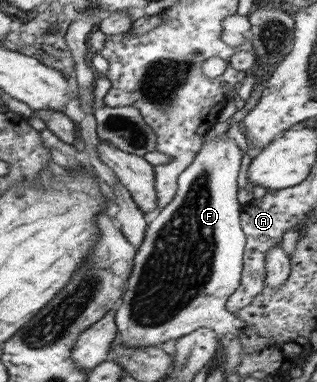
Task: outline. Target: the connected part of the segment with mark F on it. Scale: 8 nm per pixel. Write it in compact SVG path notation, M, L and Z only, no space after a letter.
M219 134L215 136L212 140L204 142L203 145L198 150L198 153L194 155L192 163L182 171L177 178L176 192L172 197L172 200L163 206L158 212L158 215L146 225L144 236L142 242L135 249L133 256L132 270L130 271L130 276L126 281L122 297L118 301L115 311L115 329L116 333L120 335L120 342L125 347L145 347L145 346L158 346L166 340L177 339L197 328L209 328L213 330L218 337L223 336L223 334L236 334L242 328L241 320L236 316L236 314L229 313L225 309L227 299L230 297L235 289L238 288L239 280L241 277L241 270L244 261L243 250L245 247L245 236L242 232L240 226L239 214L241 213L241 204L236 201L236 192L238 184L236 183L236 178L238 178L238 170L240 168L241 158L243 157L242 151L236 147L236 143L226 135Z

